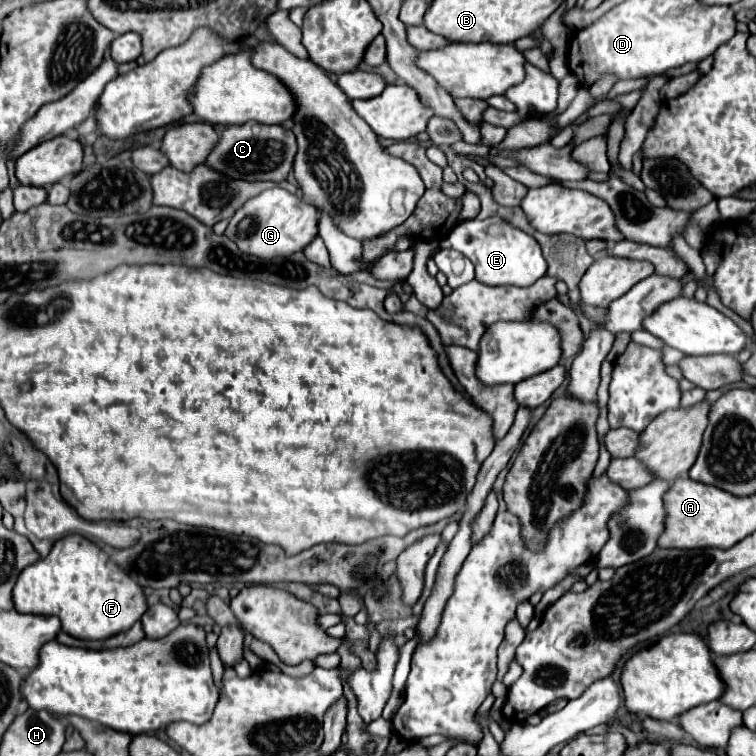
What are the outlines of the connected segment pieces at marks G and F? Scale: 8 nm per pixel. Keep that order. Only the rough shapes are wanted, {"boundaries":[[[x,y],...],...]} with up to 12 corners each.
{"boundaries":[[[280,187],[234,213],[226,235],[262,259],[302,251],[318,211]],[[80,535],[14,585],[18,613],[92,641],[130,629],[142,587]]]}

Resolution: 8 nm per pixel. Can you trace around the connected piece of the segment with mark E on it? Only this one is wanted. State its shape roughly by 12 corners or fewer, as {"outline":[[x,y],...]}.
{"outline":[[494,215],[460,223],[440,247],[484,285],[546,275],[534,237]]}

